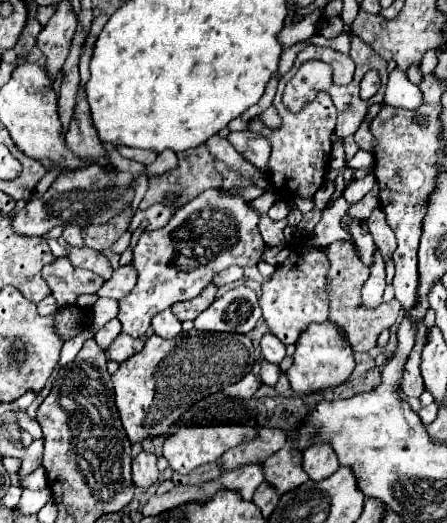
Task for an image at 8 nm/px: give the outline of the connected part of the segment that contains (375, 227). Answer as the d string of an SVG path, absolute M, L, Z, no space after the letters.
M380 208L374 210L374 214L370 214L370 220L366 220L366 224L368 224L370 234L372 234L376 246L380 248L382 256L388 258L390 252L396 250L396 236L394 236L394 232L390 230L390 226L384 220L384 212Z

